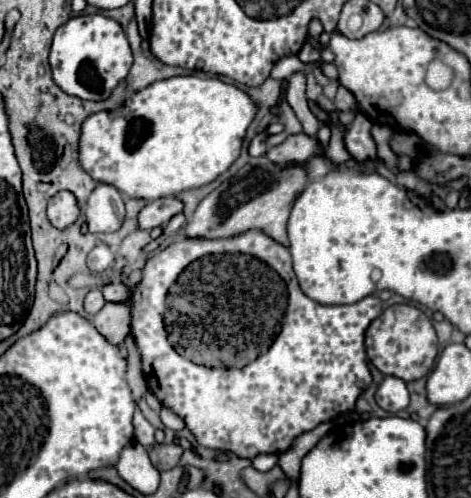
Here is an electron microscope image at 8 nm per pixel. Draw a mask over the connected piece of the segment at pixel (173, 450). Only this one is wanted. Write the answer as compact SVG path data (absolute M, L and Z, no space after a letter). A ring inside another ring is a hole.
M155 444L153 450L149 452L149 458L153 462L153 466L163 472L163 470L171 470L179 464L179 458L183 454L183 448L177 446L177 444L167 444L167 446L161 446L161 444Z

